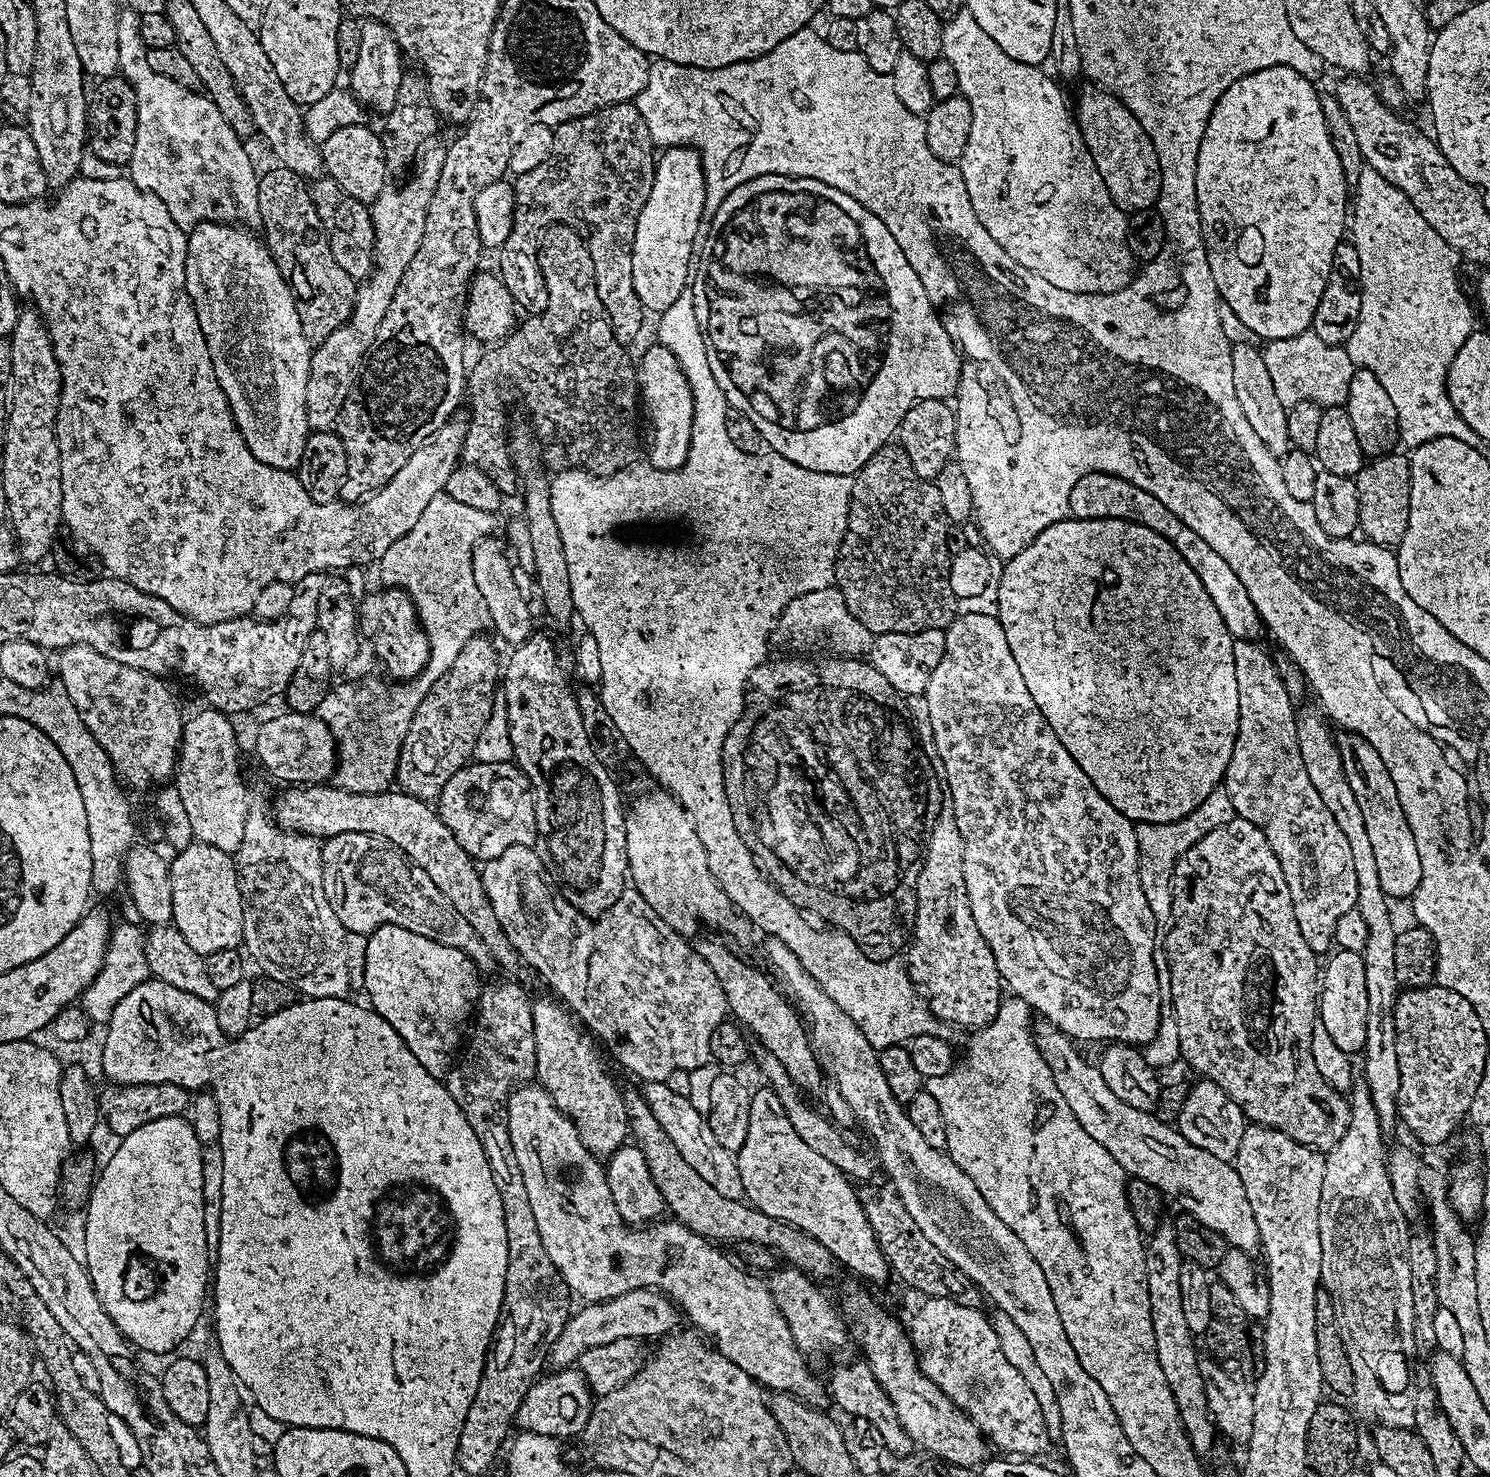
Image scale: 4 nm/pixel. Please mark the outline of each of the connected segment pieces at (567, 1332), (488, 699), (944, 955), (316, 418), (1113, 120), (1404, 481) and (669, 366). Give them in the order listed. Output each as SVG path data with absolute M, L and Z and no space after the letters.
M643 1286L615 1293L601 1302L587 1303L573 1317L571 1315L549 1348L548 1359L550 1358L551 1364L556 1367L553 1369L564 1370L567 1369L564 1367L570 1364L575 1365L580 1354L592 1348L631 1342L630 1340L644 1340L668 1333L676 1324L678 1309L665 1293L650 1295L648 1288Z
M483 638L470 641L454 662L448 672L445 688L432 690L418 706L413 720L409 724L409 732L400 748L400 756L396 762L395 783L412 800L435 801L448 784L453 783L456 771L464 763L473 759L476 743L487 726L491 714L491 706L502 680L502 664L496 661L496 652Z
M944 820L938 821L933 828L931 825L914 876L916 917L910 920L906 971L909 981L924 991L927 1011L933 1017L936 1015L944 1024L979 1030L995 1019L1002 1006L1002 982L972 922L960 869L958 836L953 825Z
M439 155L426 156L419 161L415 169L416 176L409 175L409 180L401 186L400 192L385 190L381 192L376 203L371 205L370 215L376 231L372 271L369 272L363 286L355 293L351 318L347 324L336 330L312 353L306 404L307 424L315 433L329 432L339 421L340 412L350 393L359 383L363 367L375 347L377 330L380 329L395 291L401 288L400 283L406 274L406 266L410 266L410 258L414 258L414 254L418 254L418 246L422 246L426 214L430 198L434 198L434 190L438 186L438 174L442 163Z
M1103 90L1092 91L1096 92L1082 93L1080 101L1074 104L1074 119L1106 190L1126 214L1151 209L1160 198L1158 154L1146 130L1142 130L1142 122L1126 110L1117 96Z
M1397 454L1369 459L1354 477L1356 486L1356 522L1358 532L1369 544L1381 546L1399 545L1408 521L1410 496L1410 464Z
M659 346L648 348L644 357L636 364L636 383L642 404L648 407L648 416L652 419L652 449L648 452L647 463L659 472L676 472L686 462L686 454L690 446L690 430L692 429L692 391L670 350Z

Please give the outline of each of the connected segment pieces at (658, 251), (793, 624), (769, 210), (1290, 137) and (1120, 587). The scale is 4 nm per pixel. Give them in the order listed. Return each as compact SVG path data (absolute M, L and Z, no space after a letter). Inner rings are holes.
M672 146L665 152L668 153L656 160L656 177L652 180L650 198L646 206L642 206L642 214L636 223L632 250L634 290L641 305L653 314L667 310L674 298L685 292L693 263L692 247L695 244L697 247L702 232L700 219L706 216L704 167L699 152L692 146Z
M829 586L791 600L776 621L774 640L780 643L782 651L800 656L796 658L831 658L847 662L863 657L863 652L865 655L870 644L870 634L862 622L858 622L858 618L846 610L846 602L842 602L842 594L838 589Z
M759 176L735 188L724 199L722 206L711 213L710 220L712 225L709 228L707 225L702 240L704 264L695 265L690 280L694 318L698 318L698 330L702 330L706 362L710 362L710 374L714 374L714 382L718 382L718 390L722 390L729 409L745 416L754 430L758 430L761 441L767 447L769 444L775 455L806 470L852 476L878 449L884 447L891 437L888 435L899 429L901 418L912 404L917 404L919 400L944 400L957 391L962 367L958 349L950 334L946 334L944 324L934 311L918 274L914 274L914 266L906 262L906 254L902 254L898 242L894 242L894 236L886 230L884 223L850 198L850 194L842 194L817 180L798 180L794 176Z
M1287 70L1269 75L1267 78L1257 79L1255 82L1245 83L1217 105L1217 110L1212 116L1210 131L1200 146L1196 183L1198 214L1202 222L1202 238L1206 246L1210 274L1214 278L1216 295L1223 304L1230 306L1230 310L1234 310L1242 326L1246 326L1253 337L1261 336L1261 341L1264 342L1294 338L1311 329L1314 310L1318 310L1322 290L1326 290L1326 282L1330 278L1334 254L1345 239L1346 225L1350 220L1350 186L1344 180L1342 162L1338 162L1338 154L1334 151L1334 142L1330 138L1330 130L1322 114L1320 98L1321 93L1317 85L1311 84L1306 77Z
M1065 518L1046 526L1003 567L998 572L1000 585L994 588L994 615L1004 631L1011 667L1055 743L1064 747L1065 754L1080 767L1093 790L1126 819L1152 824L1148 826L1167 826L1190 815L1221 783L1234 735L1234 692L1230 680L1228 684L1228 664L1224 661L1224 625L1204 589L1186 570L1184 561L1174 555L1172 544L1154 534L1154 530L1128 520ZM1104 652L1112 652L1112 668L1108 668L1108 656Z

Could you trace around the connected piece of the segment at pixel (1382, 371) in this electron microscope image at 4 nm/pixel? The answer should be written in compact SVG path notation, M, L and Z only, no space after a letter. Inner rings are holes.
M1367 166L1362 170L1362 178L1354 185L1350 236L1362 266L1362 314L1346 345L1349 358L1357 369L1374 373L1382 384L1382 390L1390 396L1390 402L1394 402L1396 421L1400 427L1399 443L1405 444L1405 449L1411 450L1420 444L1449 438L1467 441L1470 436L1468 427L1448 400L1446 391L1448 371L1474 332L1472 308L1460 289L1452 248L1445 240L1438 238L1438 234L1434 234L1430 222L1414 210L1405 195ZM1412 400L1420 400L1420 408L1415 408Z

